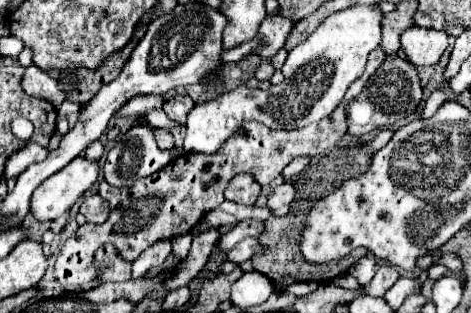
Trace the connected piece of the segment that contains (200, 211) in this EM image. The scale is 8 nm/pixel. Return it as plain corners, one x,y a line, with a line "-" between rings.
381,47
371,51
363,77
351,83
343,101
335,107
335,111
329,117
321,119
319,123
311,123
297,131
287,131
267,129
257,121
249,121
243,123
213,155
183,153
181,157
171,161
171,165
159,169
159,173
143,177
143,181
135,181
131,187
115,189
113,185
107,185
107,181
101,181
99,195
103,195
111,203
111,215
107,219
107,225
103,223
79,227
79,231
65,241
61,253
57,255
55,277
61,279
61,283
69,285
81,285
97,279
99,269
95,269
95,251
99,249
99,245
105,243
115,245
119,249
119,255
125,261
133,263
155,241
189,233
195,227
195,223
199,223
211,209
223,203
223,191
235,175
251,173
261,185
269,185
277,175
281,175
283,167
289,165
293,159
297,157
315,159
331,151
335,143
341,141
343,135
347,135
347,101
353,101
357,97
357,93
363,89
371,73
379,65
383,65
385,57
387,55
383,53

